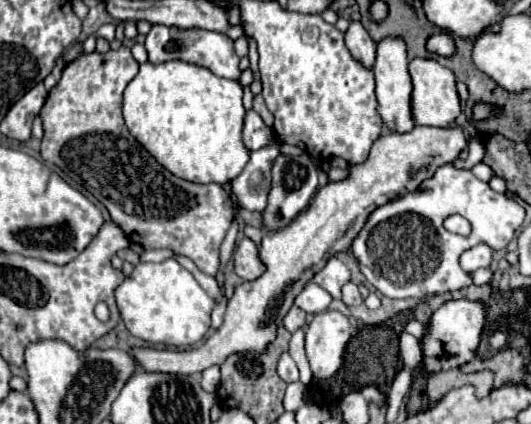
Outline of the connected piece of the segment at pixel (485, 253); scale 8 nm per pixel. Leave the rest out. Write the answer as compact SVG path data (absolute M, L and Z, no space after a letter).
M477 245L475 249L469 249L461 255L461 267L467 273L473 273L481 267L489 267L491 255L493 255L493 251L487 249L487 245Z

